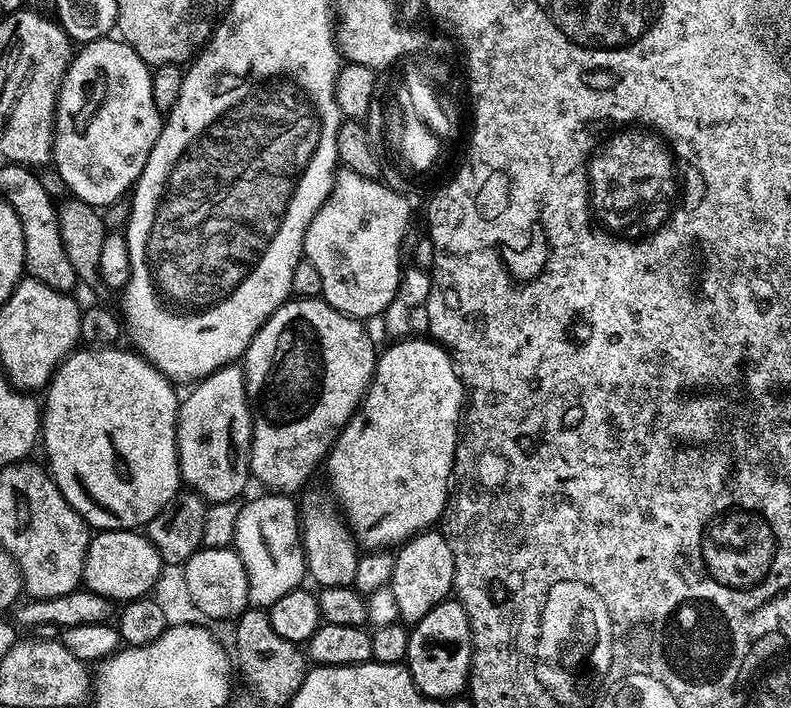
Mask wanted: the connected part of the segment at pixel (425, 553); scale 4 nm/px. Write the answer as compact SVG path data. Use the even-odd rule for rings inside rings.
M425 530L417 532L411 540L405 540L399 545L395 553L396 561L394 562L394 574L390 585L392 600L396 603L396 612L405 625L411 626L426 618L434 606L438 606L443 600L449 599L453 591L452 583L454 582L454 554L450 554L450 546L446 542L444 533L439 530Z

